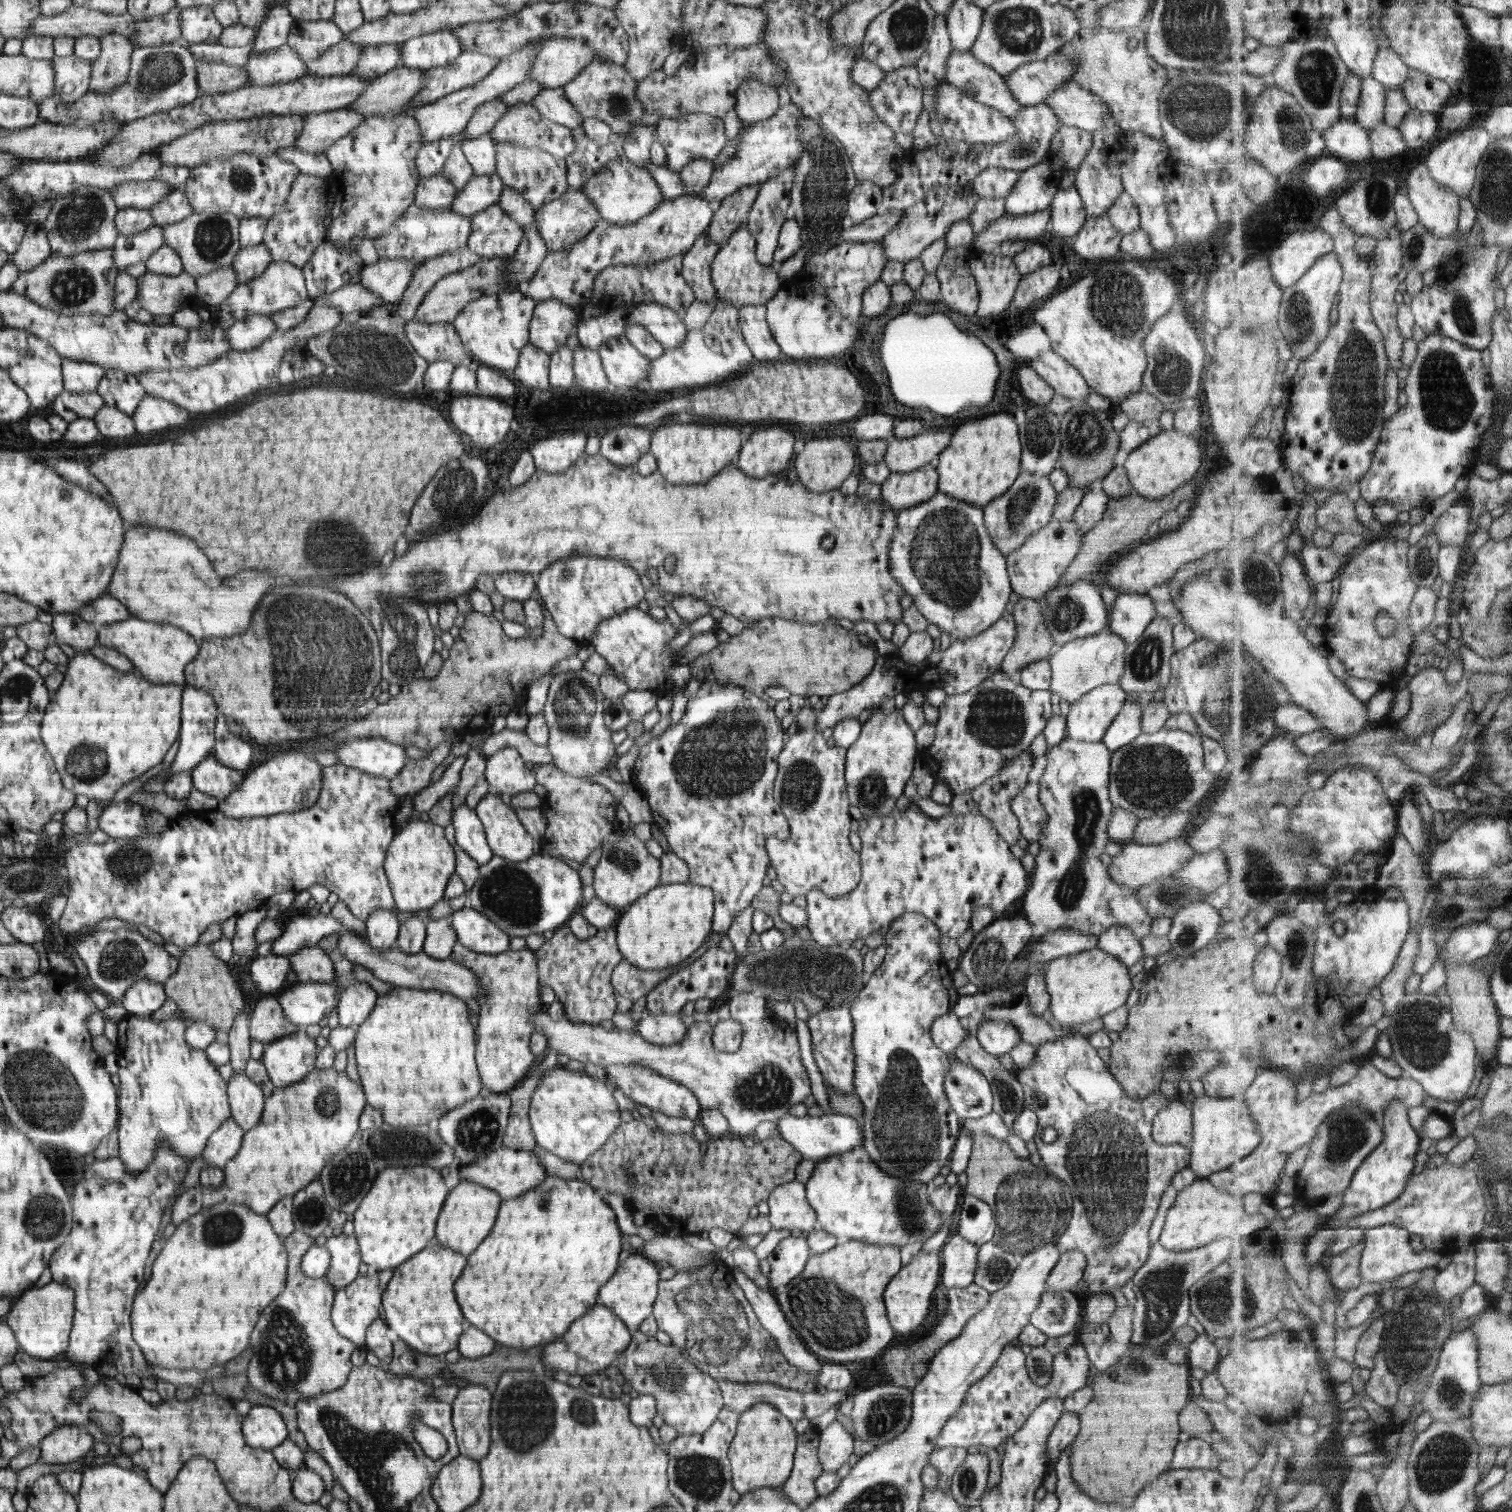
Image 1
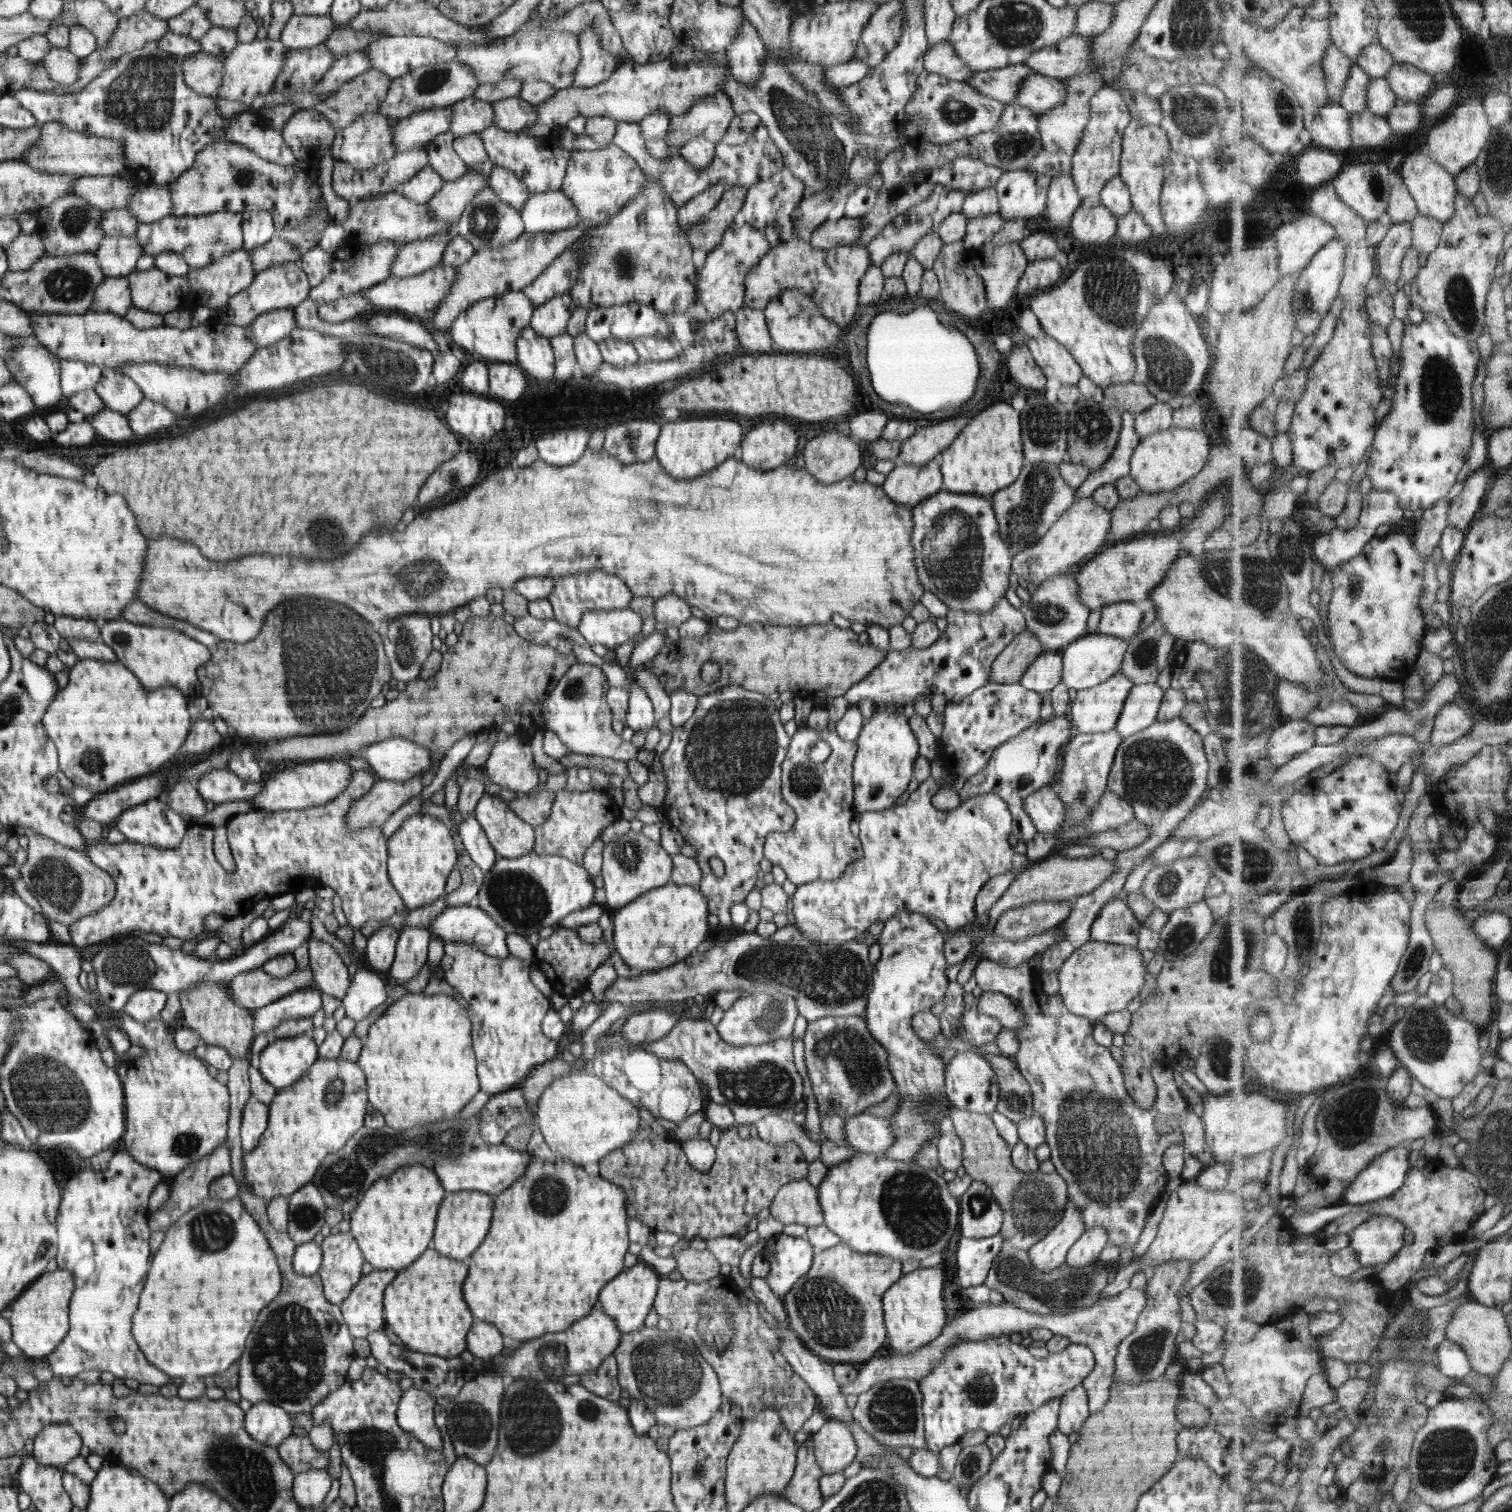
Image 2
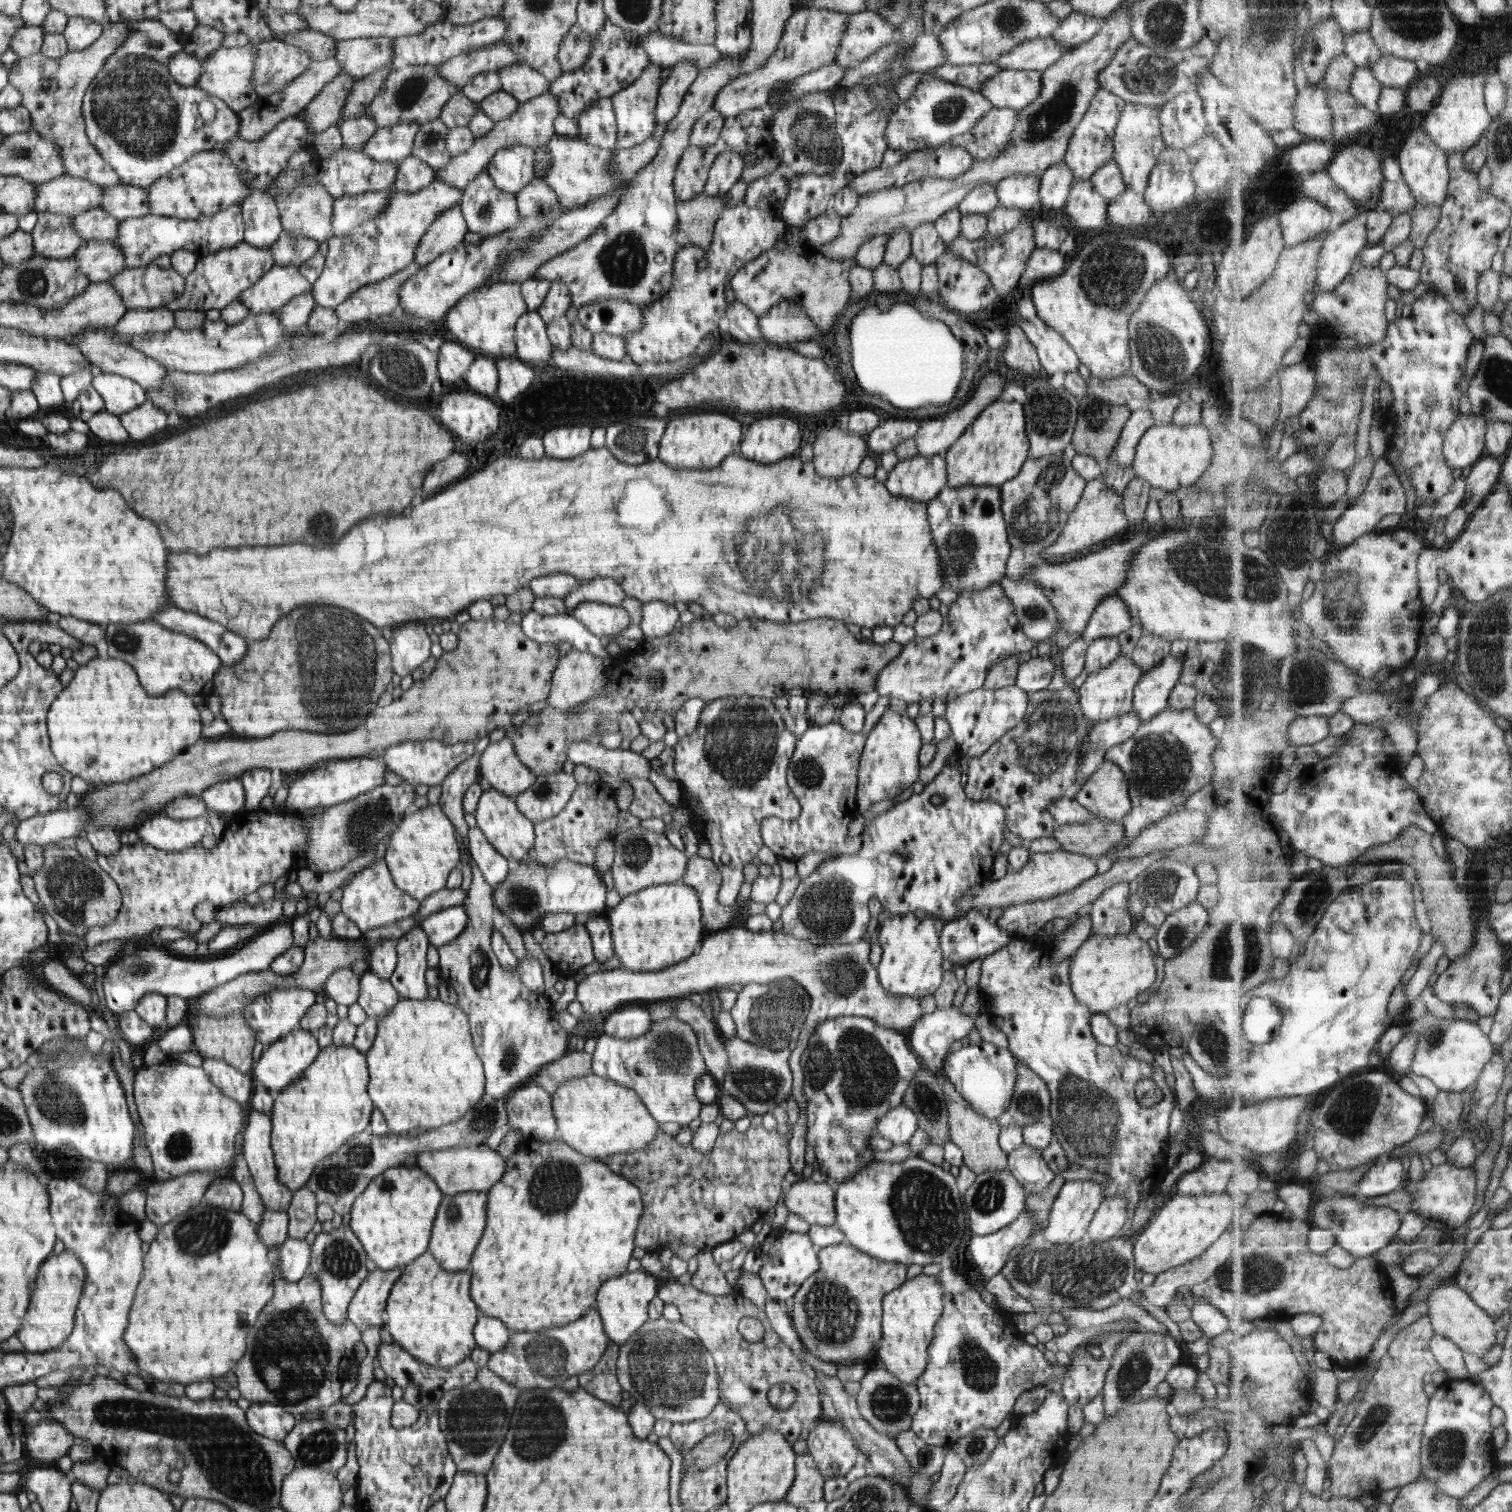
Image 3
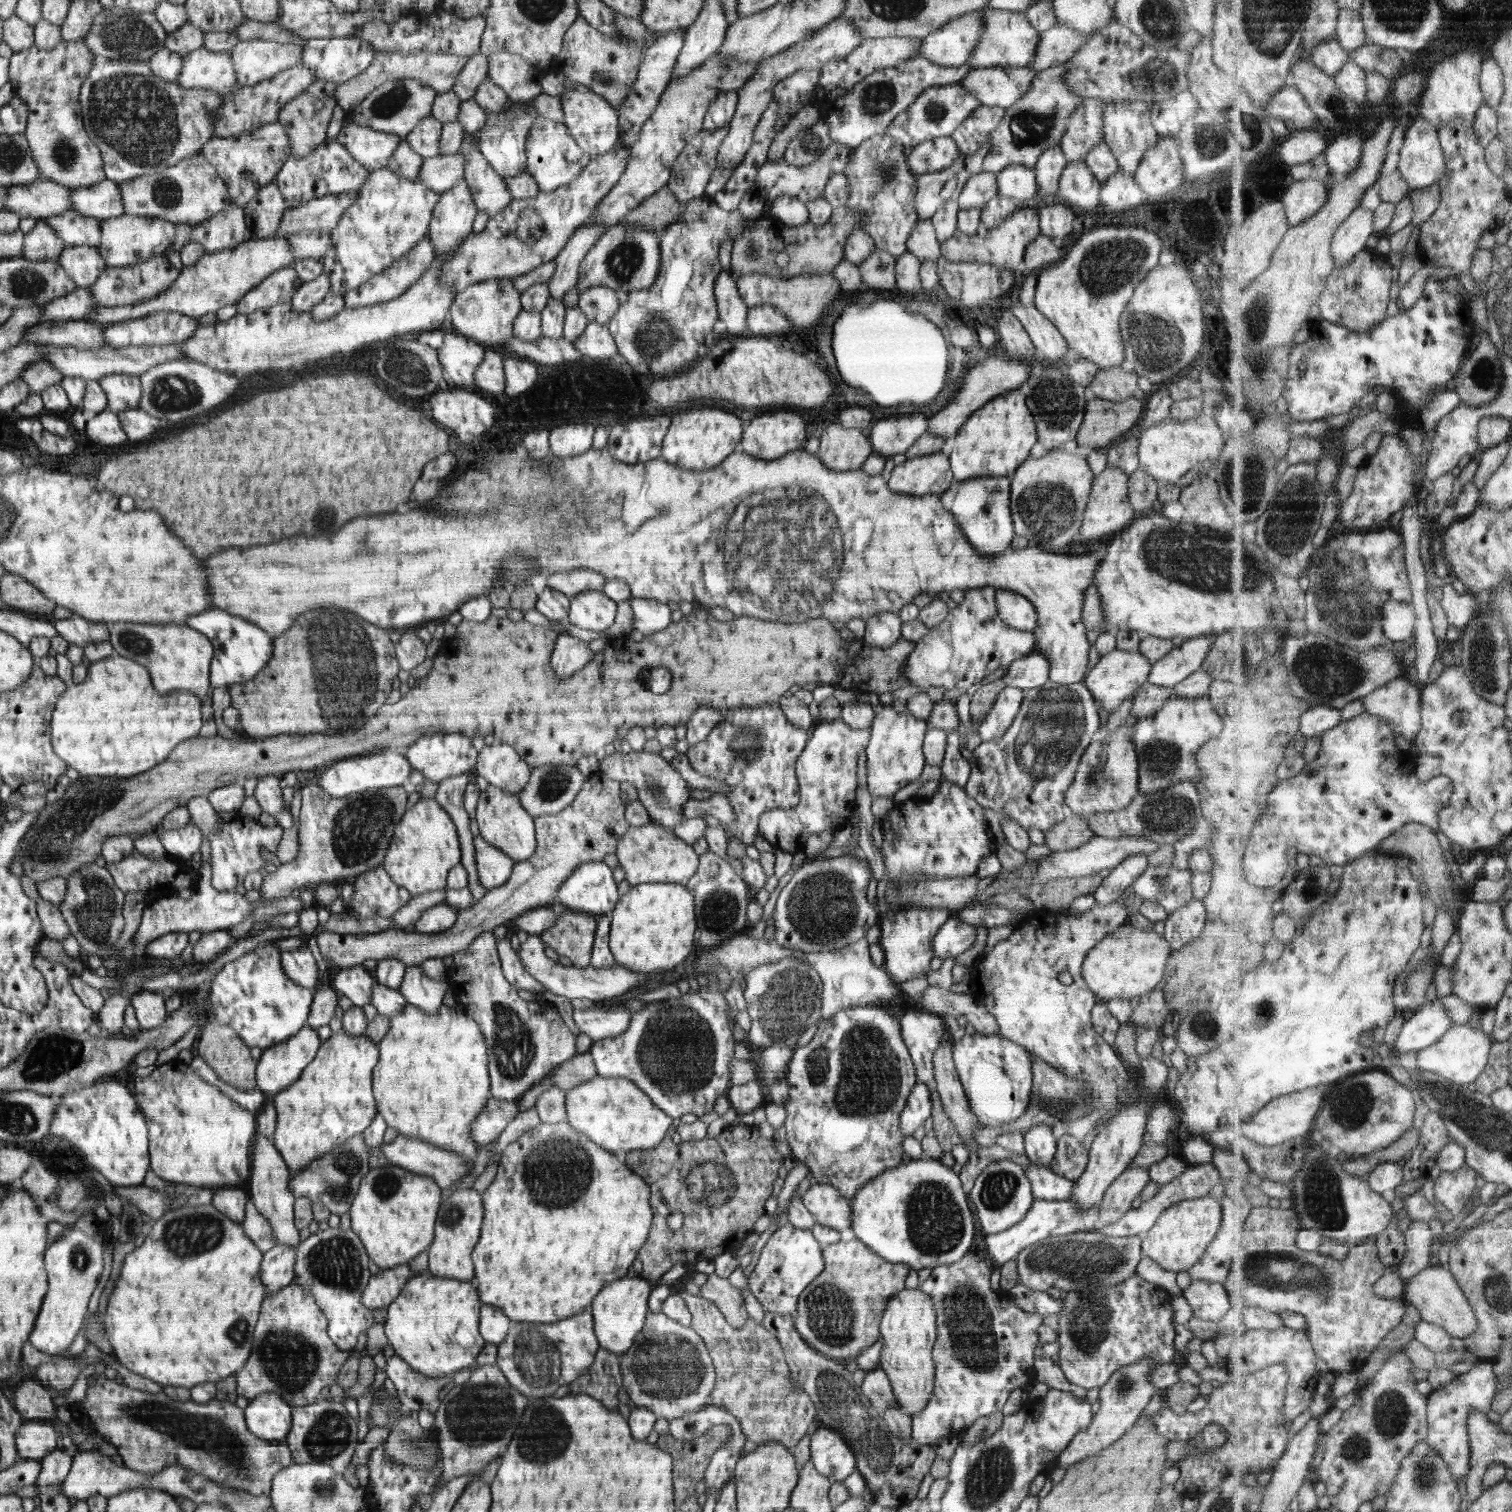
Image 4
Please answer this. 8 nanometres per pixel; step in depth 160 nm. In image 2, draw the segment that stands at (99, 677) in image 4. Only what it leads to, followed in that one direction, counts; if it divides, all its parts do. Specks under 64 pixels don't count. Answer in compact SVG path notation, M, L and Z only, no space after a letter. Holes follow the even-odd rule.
M80 658L70 667L67 685L61 689L62 694L58 694L58 698L54 697L54 706L50 706L50 714L46 714L50 738L54 738L60 755L60 772L94 795L156 772L164 762L175 758L190 730L192 713L188 710L186 695L181 690L174 686L148 692L134 672L120 662Z

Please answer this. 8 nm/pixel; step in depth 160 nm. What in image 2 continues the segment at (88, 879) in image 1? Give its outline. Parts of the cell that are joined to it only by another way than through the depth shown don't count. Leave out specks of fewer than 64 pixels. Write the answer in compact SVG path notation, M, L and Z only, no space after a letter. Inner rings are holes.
M357 769L356 773L353 774L352 782L346 788L345 792L342 792L340 796L334 798L333 801L327 802L325 805L310 807L309 809L304 809L302 812L296 812L296 818L290 816L294 822L280 822L280 812L276 811L266 811L266 812L254 812L253 810L244 814L237 814L236 816L231 817L225 825L227 826L227 839L229 846L231 848L231 853L233 860L235 862L235 870L231 874L222 868L221 864L216 860L214 851L212 849L212 839L214 836L214 830L212 827L208 827L204 824L190 824L190 827L186 829L184 833L184 838L180 843L180 846L175 849L165 849L159 846L152 846L150 844L134 843L130 840L125 840L121 843L110 844L108 842L96 842L94 844L88 844L88 848L85 850L85 853L88 856L88 859L92 863L96 864L98 868L104 870L114 882L116 882L116 896L110 904L100 908L99 911L96 911L94 914L89 914L88 916L79 918L78 922L68 926L70 930L70 938L72 939L71 945L74 947L90 946L90 944L96 944L102 941L109 939L116 939L118 937L125 937L129 934L132 934L134 930L142 930L144 933L157 934L160 937L174 937L182 939L182 941L188 941L190 939L196 939L202 931L205 931L204 928L204 918L210 916L210 914L221 914L225 918L233 918L238 915L244 916L248 914L258 903L264 901L267 898L272 898L274 895L283 894L283 893L298 893L301 890L310 888L318 888L318 886L329 886L332 890L336 891L340 899L342 900L343 912L348 920L350 927L357 929L362 928L364 923L369 920L383 921L385 919L398 914L403 910L408 910L404 907L404 901L402 897L397 892L392 884L392 880L389 879L389 866L388 866L388 840L389 838L383 833L382 827L366 827L358 830L351 829L347 825L346 815L350 810L350 807L360 800L365 794L368 794L368 791L373 788L375 785L374 777L365 771L364 769Z

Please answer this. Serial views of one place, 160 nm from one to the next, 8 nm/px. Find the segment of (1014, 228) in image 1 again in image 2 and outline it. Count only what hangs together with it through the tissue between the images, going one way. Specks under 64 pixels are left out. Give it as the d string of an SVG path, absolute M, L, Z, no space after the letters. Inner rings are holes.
M999 213L967 219L966 236L963 240L966 250L979 249L985 243L993 242L994 235L1000 232L1006 221Z

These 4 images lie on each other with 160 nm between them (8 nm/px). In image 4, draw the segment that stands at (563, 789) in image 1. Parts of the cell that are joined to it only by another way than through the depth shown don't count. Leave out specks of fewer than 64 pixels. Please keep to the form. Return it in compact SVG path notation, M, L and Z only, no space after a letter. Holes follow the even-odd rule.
M599 771L586 778L574 800L564 810L534 818L537 845L532 857L515 863L506 884L488 891L474 907L459 911L454 927L445 932L436 935L406 933L398 928L372 935L318 933L316 942L323 958L329 958L328 970L335 974L342 969L362 966L370 958L377 961L397 958L407 967L420 965L428 959L442 959L464 950L480 934L510 924L527 909L553 904L558 888L578 866L603 861L606 854L614 854L618 839L631 827L625 819L626 805L620 798L620 789L620 782Z

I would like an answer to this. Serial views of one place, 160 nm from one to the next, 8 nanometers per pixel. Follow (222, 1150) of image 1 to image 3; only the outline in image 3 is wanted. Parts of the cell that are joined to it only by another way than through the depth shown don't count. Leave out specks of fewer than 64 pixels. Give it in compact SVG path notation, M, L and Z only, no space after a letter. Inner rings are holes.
M186 1173L182 1177L174 1177L165 1181L156 1180L151 1186L145 1187L147 1199L145 1205L145 1217L157 1227L168 1224L175 1216L198 1207L204 1203L203 1196L218 1173Z

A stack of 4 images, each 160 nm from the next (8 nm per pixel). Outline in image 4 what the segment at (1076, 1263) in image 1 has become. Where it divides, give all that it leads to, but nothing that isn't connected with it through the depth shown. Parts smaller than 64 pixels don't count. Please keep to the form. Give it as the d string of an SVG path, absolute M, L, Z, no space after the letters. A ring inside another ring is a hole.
M1142 1167L1127 1168L1118 1176L1106 1189L1100 1202L1099 1212L1101 1213L1097 1228L1102 1228L1124 1216L1150 1179L1148 1169Z

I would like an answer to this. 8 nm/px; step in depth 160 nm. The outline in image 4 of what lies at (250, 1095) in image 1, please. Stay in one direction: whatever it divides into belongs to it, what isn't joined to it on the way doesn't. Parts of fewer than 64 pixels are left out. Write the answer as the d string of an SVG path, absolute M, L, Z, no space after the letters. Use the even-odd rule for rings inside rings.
M257 1134L255 1145L252 1146L252 1170L248 1178L248 1197L272 1225L278 1245L296 1247L300 1244L300 1234L296 1225L296 1195L290 1190L291 1172L284 1162L280 1151L274 1146L268 1135Z

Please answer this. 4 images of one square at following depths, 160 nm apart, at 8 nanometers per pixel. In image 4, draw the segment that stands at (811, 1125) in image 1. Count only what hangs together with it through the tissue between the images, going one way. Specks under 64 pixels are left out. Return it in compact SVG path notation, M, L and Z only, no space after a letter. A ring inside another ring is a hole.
M917 1082L908 1095L905 1109L899 1118L899 1129L904 1136L910 1136L931 1117L932 1101L929 1085L926 1082Z

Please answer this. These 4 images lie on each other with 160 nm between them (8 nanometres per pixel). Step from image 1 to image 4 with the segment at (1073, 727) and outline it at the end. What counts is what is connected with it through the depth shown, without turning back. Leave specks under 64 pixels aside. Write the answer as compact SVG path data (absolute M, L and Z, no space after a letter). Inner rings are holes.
M1114 649L1102 656L1095 668L1088 670L1083 684L1092 693L1098 703L1098 708L1116 710L1130 696L1132 696L1147 681L1152 664L1140 652Z

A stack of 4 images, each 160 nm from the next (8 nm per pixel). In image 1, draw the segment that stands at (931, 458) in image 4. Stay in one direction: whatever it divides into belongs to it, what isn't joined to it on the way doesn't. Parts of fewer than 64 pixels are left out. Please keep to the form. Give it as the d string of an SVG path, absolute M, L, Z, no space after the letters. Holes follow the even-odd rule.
M926 464L910 473L892 473L881 485L881 498L893 510L901 511L928 502L938 490L936 468Z

